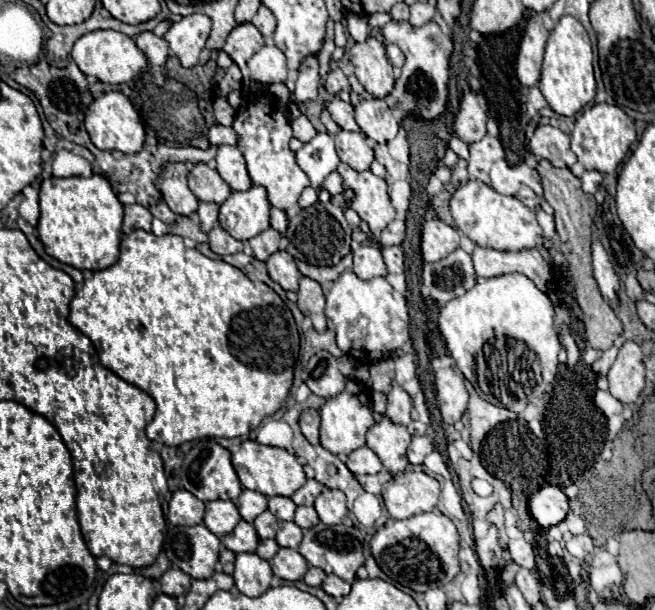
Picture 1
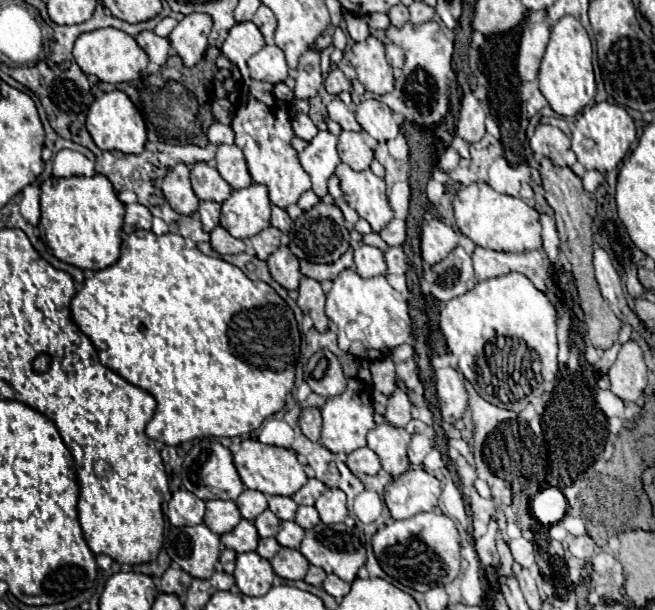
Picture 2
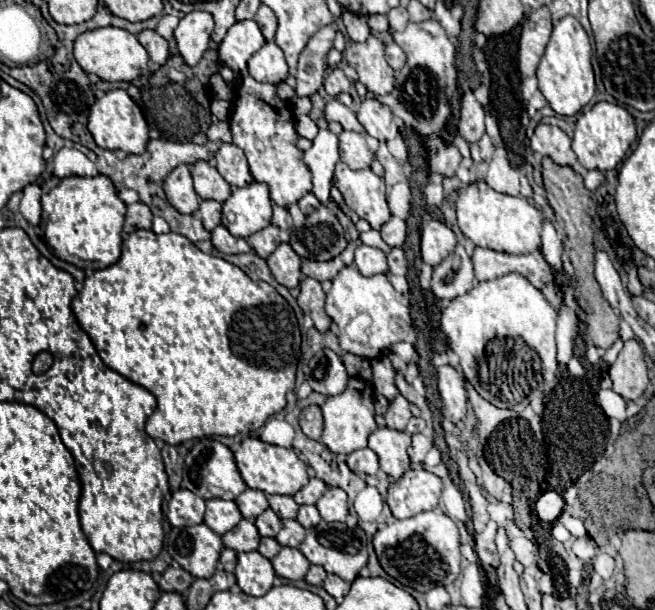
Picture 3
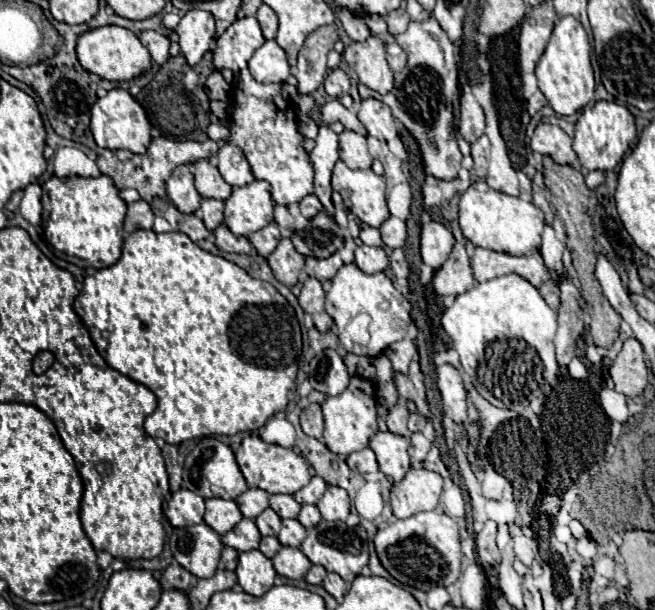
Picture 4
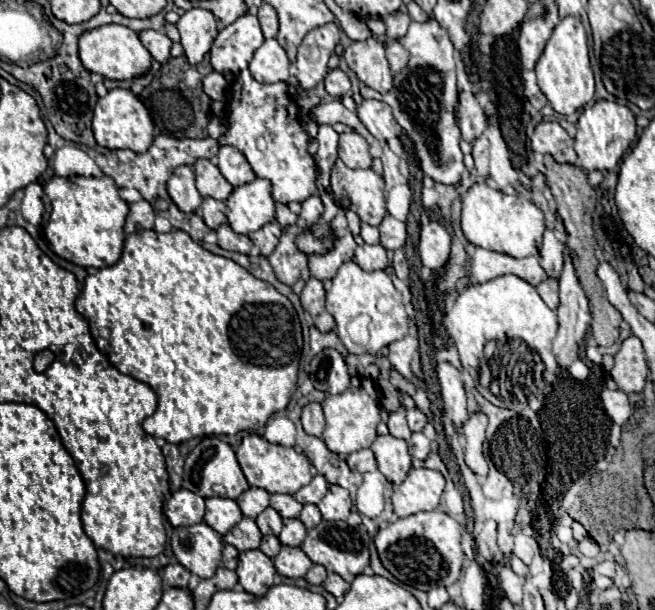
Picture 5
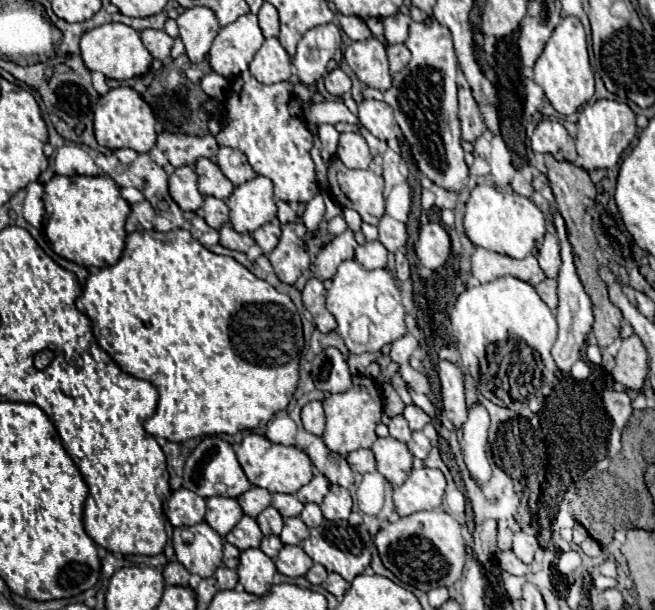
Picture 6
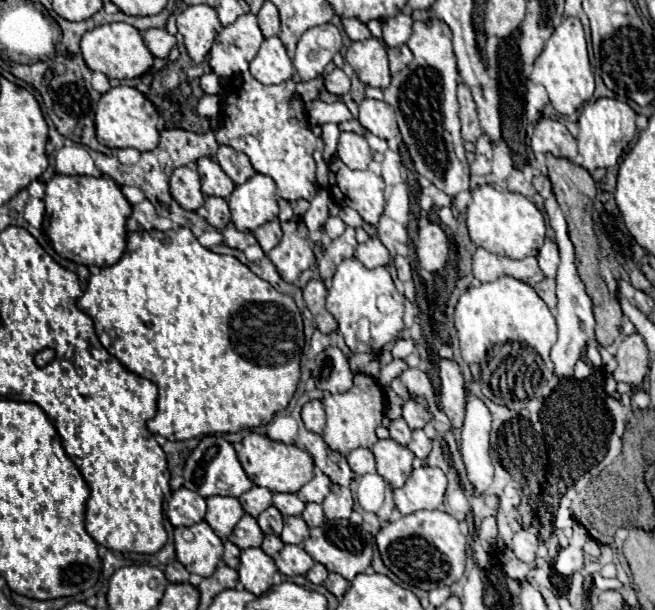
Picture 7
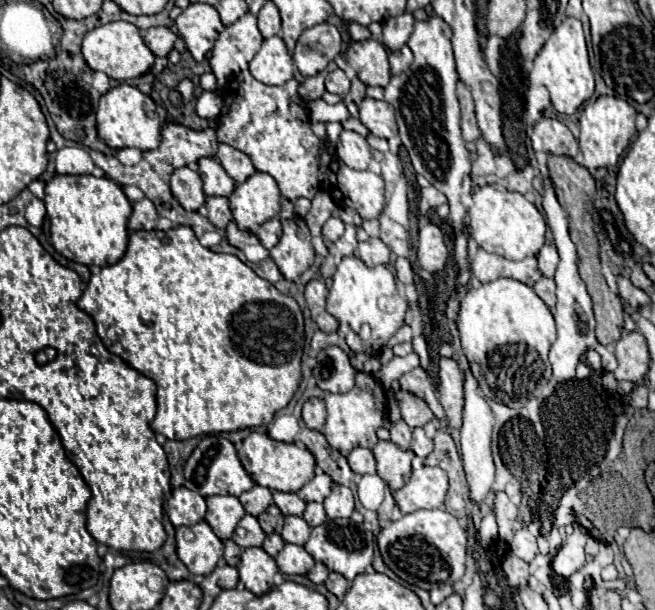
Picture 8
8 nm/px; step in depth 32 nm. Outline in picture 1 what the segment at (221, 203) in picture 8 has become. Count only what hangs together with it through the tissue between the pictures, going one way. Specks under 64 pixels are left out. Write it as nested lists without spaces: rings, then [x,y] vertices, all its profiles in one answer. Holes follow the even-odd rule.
[[[200,202],[196,214],[198,214],[198,220],[200,220],[202,232],[210,232],[218,222],[218,206],[212,204],[212,202]]]

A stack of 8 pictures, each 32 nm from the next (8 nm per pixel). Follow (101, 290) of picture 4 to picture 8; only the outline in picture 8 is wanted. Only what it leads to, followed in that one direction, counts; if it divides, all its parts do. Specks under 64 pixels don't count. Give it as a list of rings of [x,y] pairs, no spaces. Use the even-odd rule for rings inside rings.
[[[188,226],[170,228],[166,232],[162,232],[162,230],[132,232],[130,238],[128,238],[128,250],[122,256],[122,260],[118,260],[112,266],[100,268],[98,274],[92,274],[82,298],[78,300],[78,308],[92,316],[92,320],[96,324],[96,332],[102,338],[102,344],[108,348],[108,352],[116,354],[126,364],[130,364],[130,368],[134,368],[136,372],[140,372],[146,378],[156,382],[158,410],[156,410],[156,418],[150,422],[150,428],[156,434],[166,436],[168,440],[188,440],[188,438],[194,438],[194,436],[200,436],[200,434],[236,432],[236,430],[268,424],[278,410],[286,408],[286,404],[294,396],[294,392],[300,384],[300,378],[302,378],[300,358],[302,358],[302,350],[304,350],[304,318],[302,318],[300,308],[296,306],[296,300],[292,296],[278,292],[268,280],[256,276],[236,256],[216,254],[216,252],[204,248],[198,242],[198,238],[194,236],[192,228],[188,228]]]

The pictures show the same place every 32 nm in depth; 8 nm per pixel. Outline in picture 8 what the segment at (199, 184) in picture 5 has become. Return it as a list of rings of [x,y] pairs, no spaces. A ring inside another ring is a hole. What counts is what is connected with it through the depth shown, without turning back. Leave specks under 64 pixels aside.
[[[200,158],[198,160],[198,174],[204,184],[206,196],[224,196],[228,198],[234,190],[234,180],[226,174],[226,170],[220,166],[214,158]]]

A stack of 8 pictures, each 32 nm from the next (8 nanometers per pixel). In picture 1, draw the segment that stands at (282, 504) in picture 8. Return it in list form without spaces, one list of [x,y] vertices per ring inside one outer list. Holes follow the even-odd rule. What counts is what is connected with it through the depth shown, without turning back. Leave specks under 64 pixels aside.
[[[272,496],[272,498],[268,498],[268,510],[278,520],[294,520],[296,504],[290,498],[284,498],[284,496]]]

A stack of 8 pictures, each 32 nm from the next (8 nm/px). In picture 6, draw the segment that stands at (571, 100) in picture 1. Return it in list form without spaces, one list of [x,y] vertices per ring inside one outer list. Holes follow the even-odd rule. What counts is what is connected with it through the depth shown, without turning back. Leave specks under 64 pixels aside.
[[[564,18],[554,28],[544,52],[540,54],[540,60],[536,60],[534,64],[534,80],[538,86],[544,88],[544,94],[554,110],[564,116],[574,114],[594,96],[595,79],[588,60],[588,40],[578,18]]]

